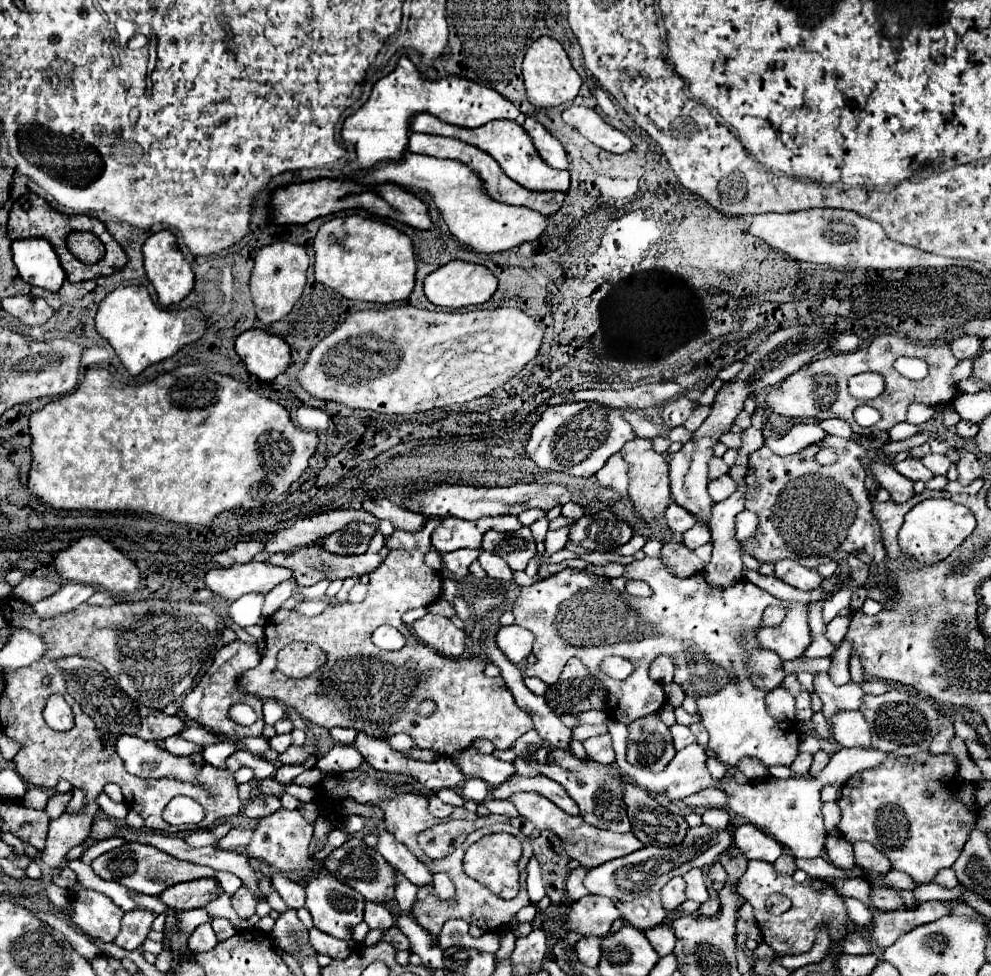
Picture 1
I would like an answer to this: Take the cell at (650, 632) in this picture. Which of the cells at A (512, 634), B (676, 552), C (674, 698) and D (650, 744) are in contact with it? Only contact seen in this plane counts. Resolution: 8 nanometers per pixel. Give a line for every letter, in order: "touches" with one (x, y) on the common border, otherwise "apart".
A: touches (530, 632)
B: touches (673, 574)
C: touches (664, 692)
D: touches (642, 717)

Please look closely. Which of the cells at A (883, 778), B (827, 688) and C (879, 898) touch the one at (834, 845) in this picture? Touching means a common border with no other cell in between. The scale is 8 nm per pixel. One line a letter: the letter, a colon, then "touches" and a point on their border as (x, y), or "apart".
A: touches (846, 839)
B: apart
C: apart

